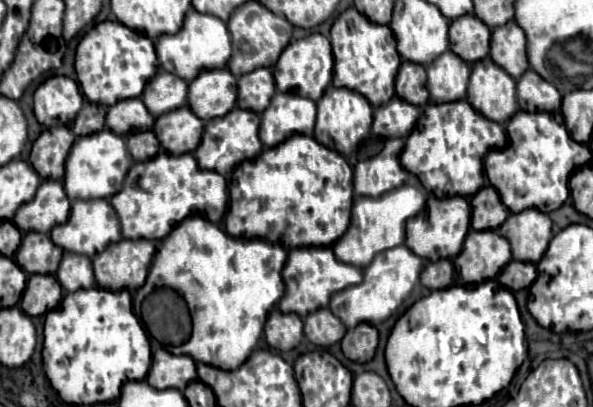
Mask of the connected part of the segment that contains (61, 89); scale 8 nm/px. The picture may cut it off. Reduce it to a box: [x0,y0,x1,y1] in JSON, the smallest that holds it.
[33,76,83,126]

